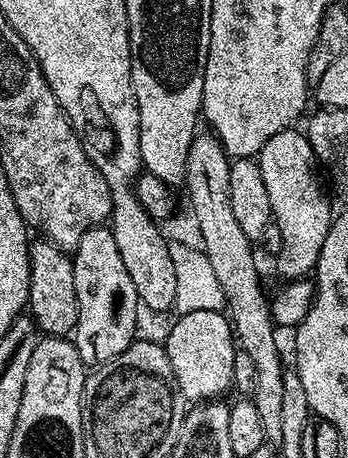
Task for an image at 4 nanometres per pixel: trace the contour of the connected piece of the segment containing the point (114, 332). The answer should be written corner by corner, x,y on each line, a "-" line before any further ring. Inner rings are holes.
109,227
90,228
80,238
72,253
74,277
76,278
76,302
78,317
72,333
72,339
80,358
88,366
97,366
112,362
128,346
134,343
138,328
140,301
136,286
132,286
132,277
128,274
116,247
116,238

